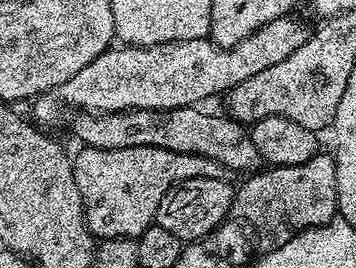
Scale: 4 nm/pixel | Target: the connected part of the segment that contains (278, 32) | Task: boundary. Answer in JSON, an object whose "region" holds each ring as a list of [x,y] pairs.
{"region":[[[296,16],[278,18],[269,24],[265,24],[260,30],[255,30],[247,38],[242,38],[236,46],[220,48],[210,37],[198,38],[197,40],[173,40],[165,44],[153,44],[152,46],[129,46],[126,44],[116,45],[105,51],[97,60],[92,60],[81,68],[74,76],[69,76],[65,84],[61,84],[57,93],[48,92],[40,94],[38,98],[30,103],[31,110],[35,113],[34,121],[55,122],[59,118],[59,98],[67,106],[76,106],[79,112],[90,112],[92,114],[108,114],[109,112],[121,112],[122,110],[172,110],[182,106],[194,106],[203,104],[206,98],[214,94],[226,95],[241,80],[249,80],[249,76],[257,76],[257,72],[265,72],[265,68],[273,68],[273,64],[281,64],[285,56],[293,56],[305,40],[309,40],[313,30],[306,26]]]}

